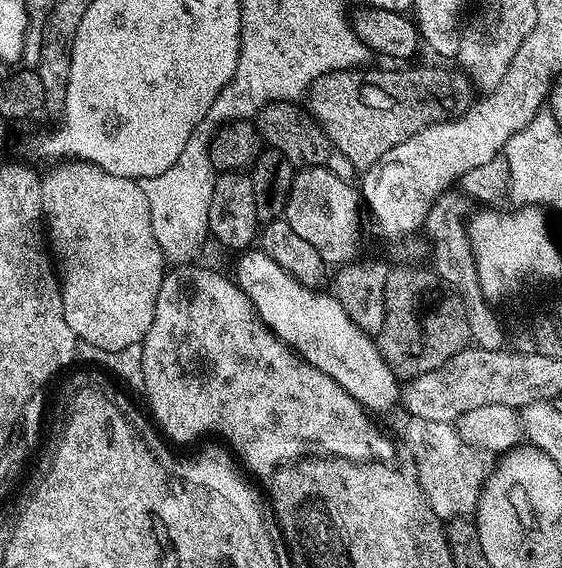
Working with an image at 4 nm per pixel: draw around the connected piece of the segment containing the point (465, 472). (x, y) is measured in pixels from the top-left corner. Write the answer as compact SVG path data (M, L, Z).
M410 417L408 421L405 426L405 442L409 445L409 454L413 457L412 469L417 475L417 482L421 485L425 502L431 504L435 516L439 516L442 520L472 515L476 511L477 500L487 477L486 467L481 467L482 455L467 444L463 444L450 423L415 417Z

